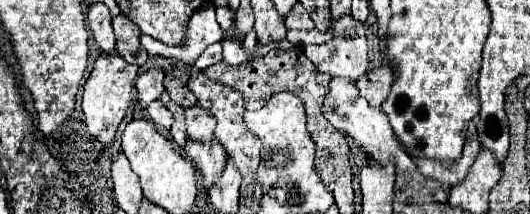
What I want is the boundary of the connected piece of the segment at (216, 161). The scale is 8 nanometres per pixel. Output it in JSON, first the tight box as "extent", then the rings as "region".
{"extent":[185,140,227,192],"region":[[[187,140],[185,154],[199,168],[205,192],[209,192],[209,188],[217,182],[217,176],[221,176],[221,168],[225,168],[227,156],[223,146],[217,140],[213,140],[211,144],[197,144]]]}

